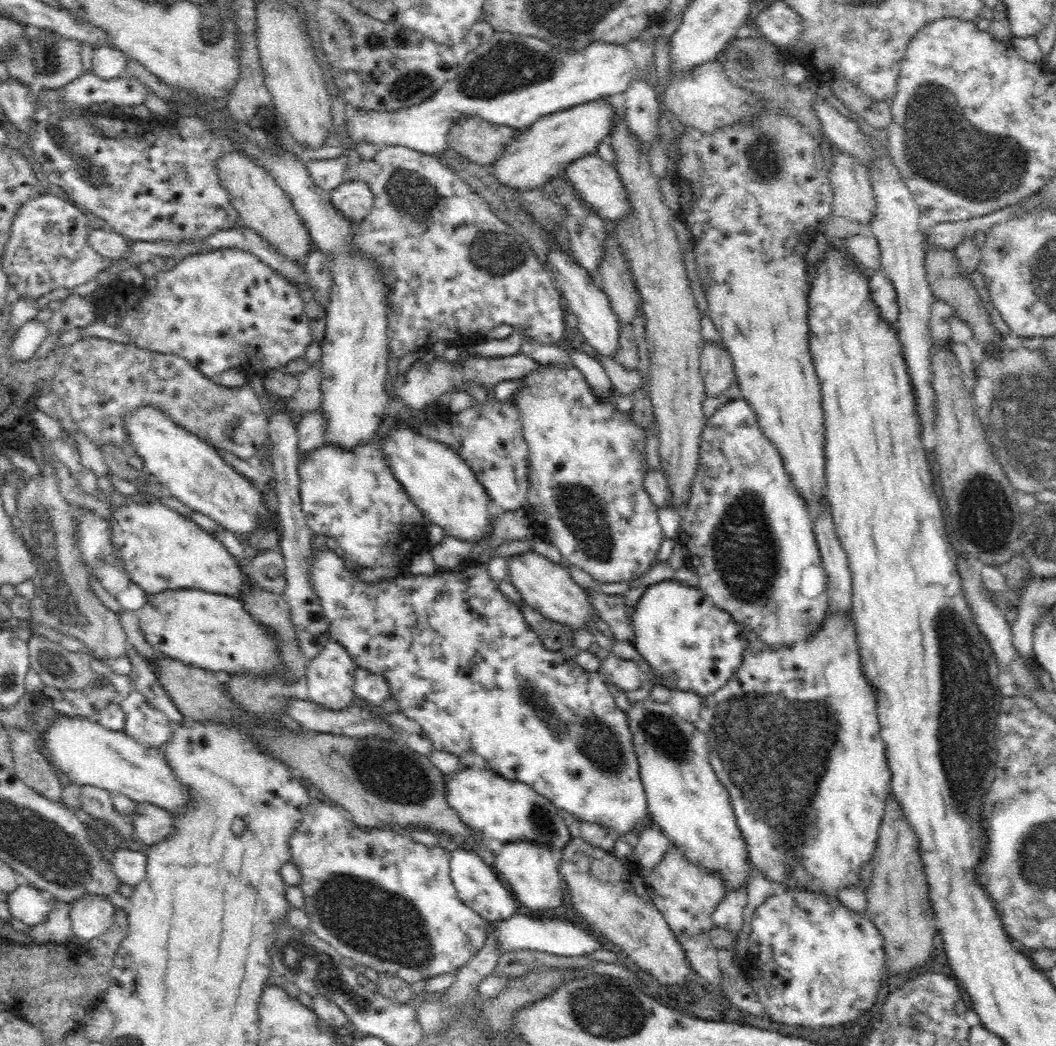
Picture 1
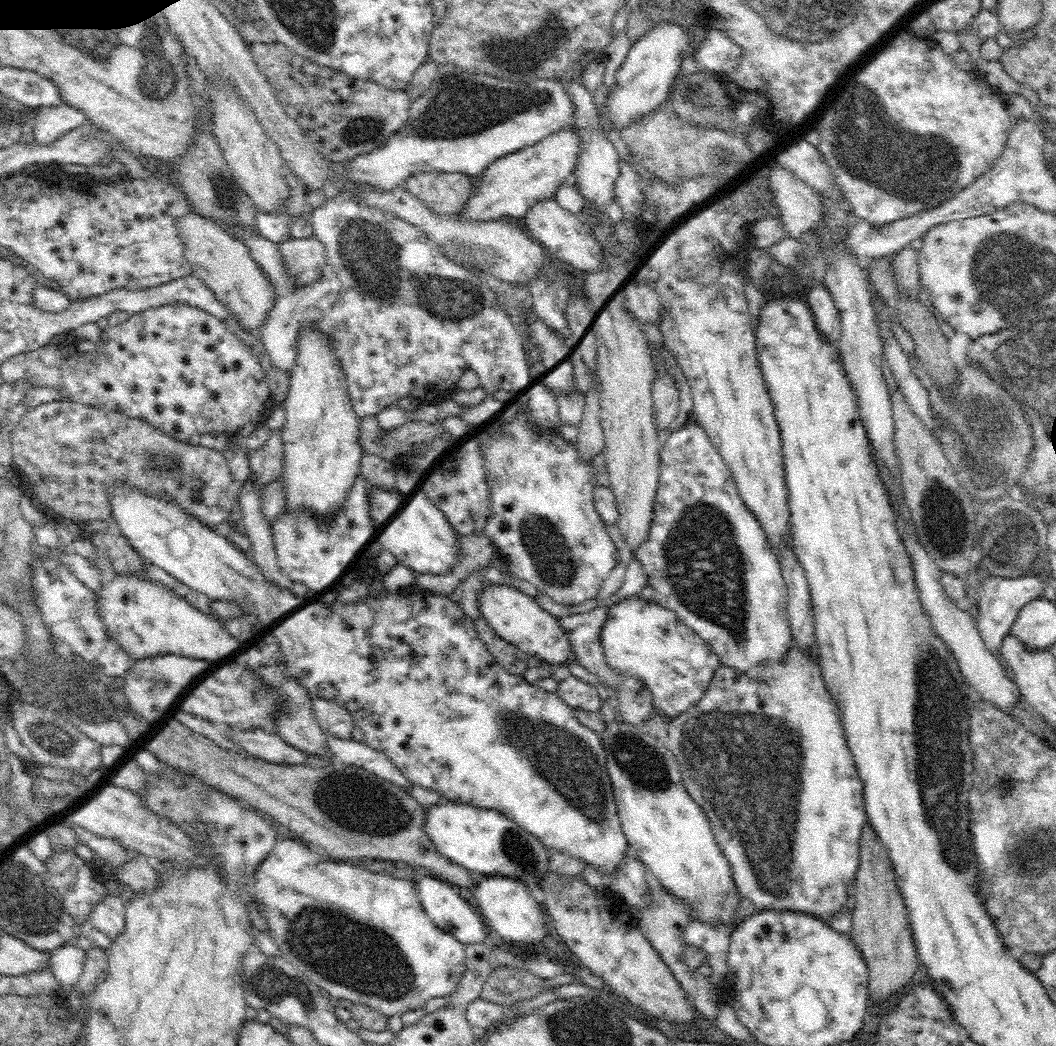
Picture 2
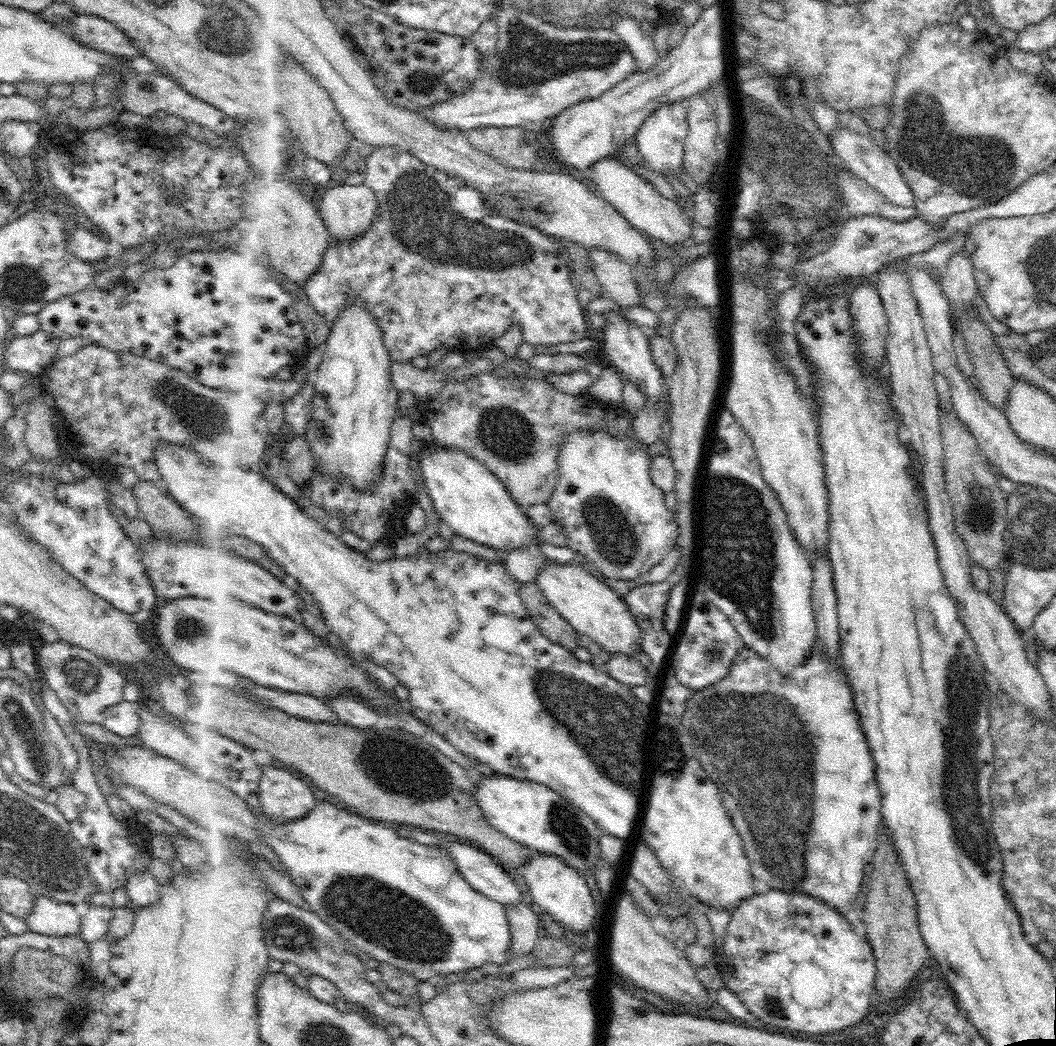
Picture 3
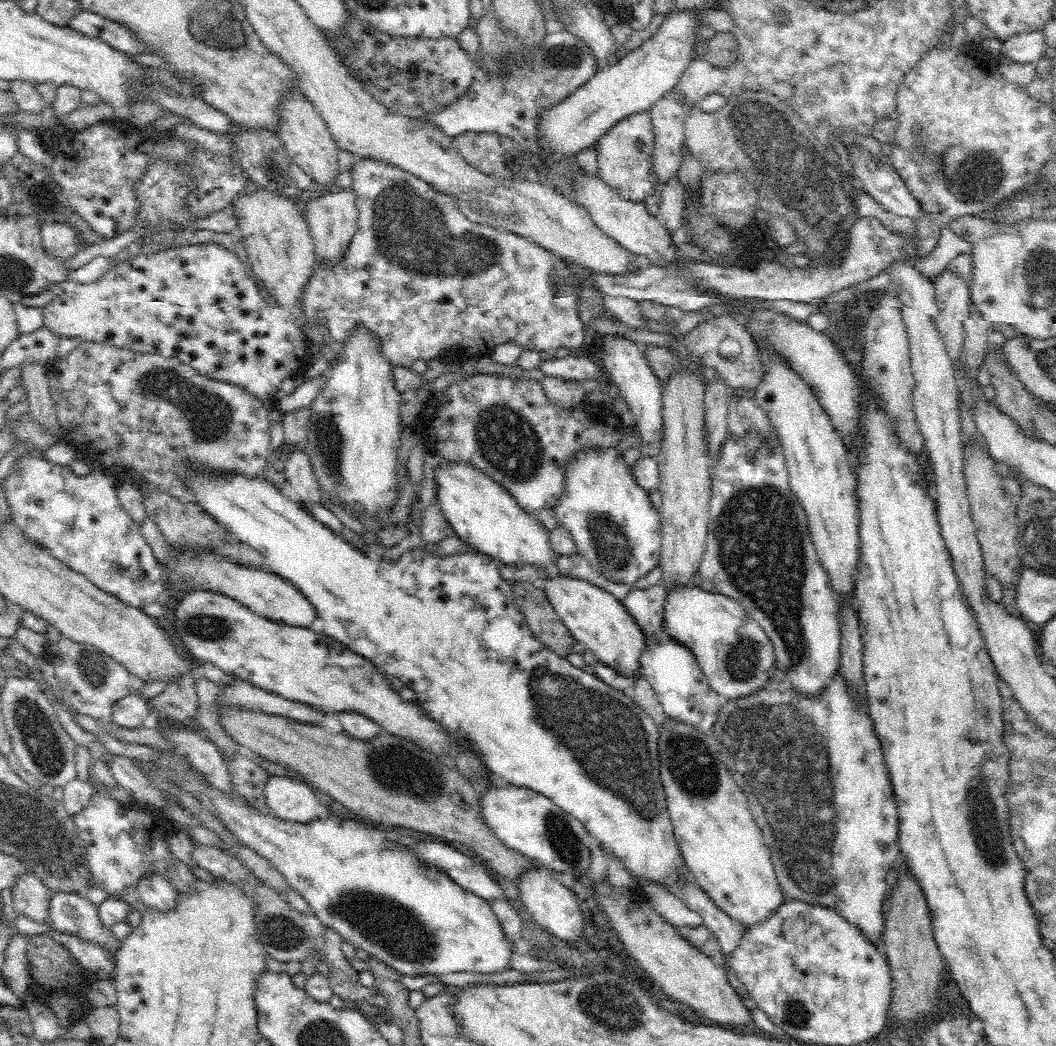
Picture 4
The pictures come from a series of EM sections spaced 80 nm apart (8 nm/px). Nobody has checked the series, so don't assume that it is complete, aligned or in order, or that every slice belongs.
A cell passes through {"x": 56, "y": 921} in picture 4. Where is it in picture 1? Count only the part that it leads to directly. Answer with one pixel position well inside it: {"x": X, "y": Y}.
{"x": 24, "y": 902}

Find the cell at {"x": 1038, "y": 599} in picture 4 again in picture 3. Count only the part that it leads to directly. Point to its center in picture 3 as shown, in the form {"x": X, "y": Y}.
{"x": 1030, "y": 590}

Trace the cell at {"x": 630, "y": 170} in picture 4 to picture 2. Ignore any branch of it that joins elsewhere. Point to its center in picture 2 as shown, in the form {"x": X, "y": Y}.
{"x": 597, "y": 167}

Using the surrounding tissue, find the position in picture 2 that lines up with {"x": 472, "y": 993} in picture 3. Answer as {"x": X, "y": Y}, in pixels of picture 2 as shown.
{"x": 434, "y": 1026}

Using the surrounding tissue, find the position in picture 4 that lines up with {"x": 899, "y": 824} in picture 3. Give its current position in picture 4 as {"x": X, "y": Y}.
{"x": 917, "y": 831}

